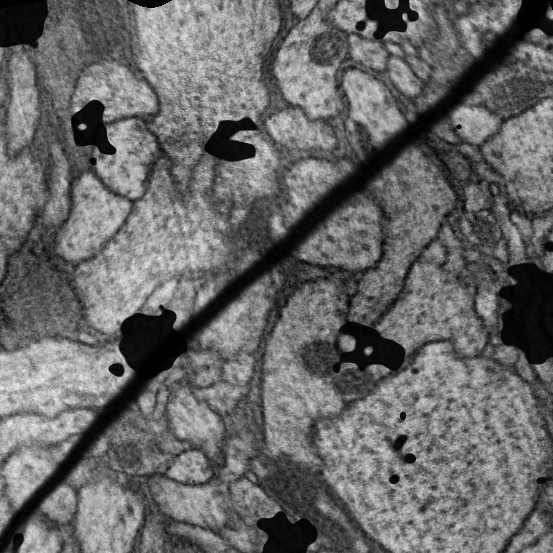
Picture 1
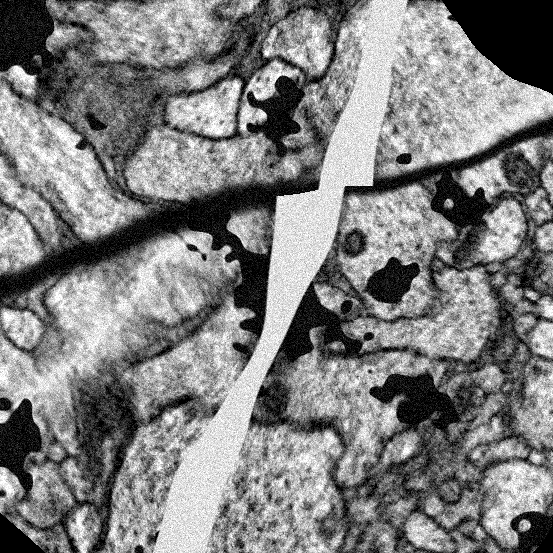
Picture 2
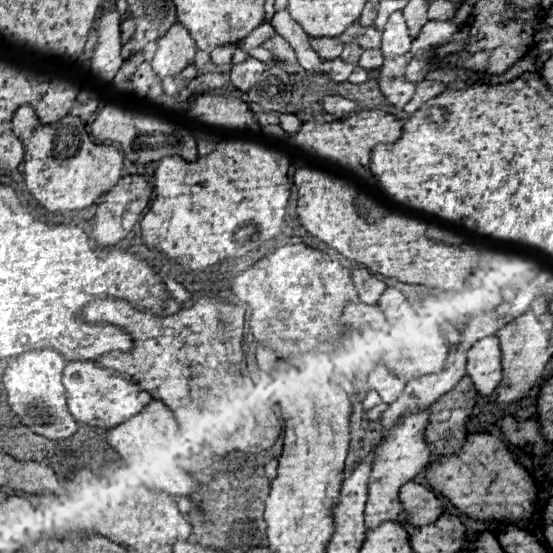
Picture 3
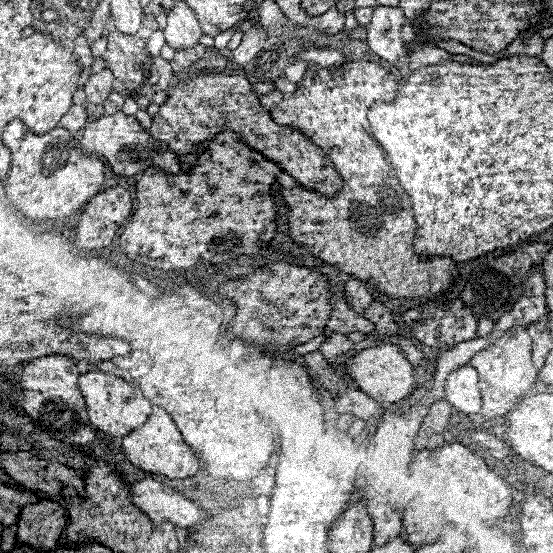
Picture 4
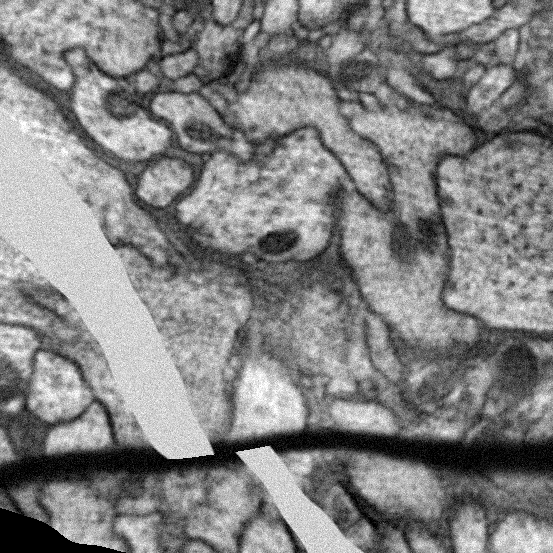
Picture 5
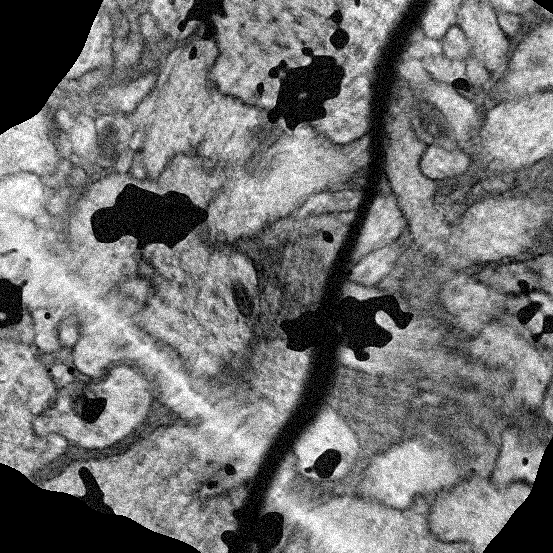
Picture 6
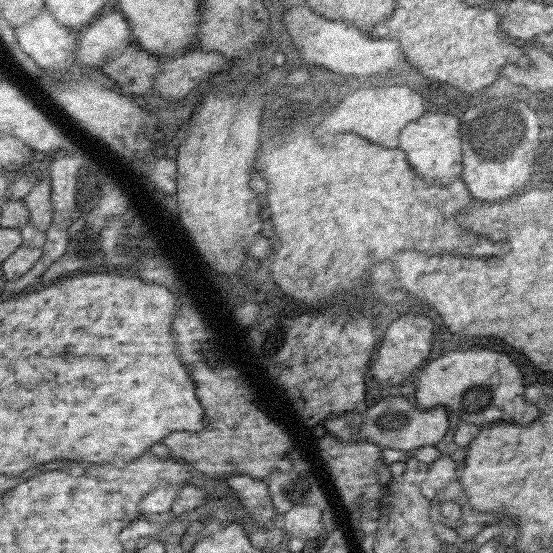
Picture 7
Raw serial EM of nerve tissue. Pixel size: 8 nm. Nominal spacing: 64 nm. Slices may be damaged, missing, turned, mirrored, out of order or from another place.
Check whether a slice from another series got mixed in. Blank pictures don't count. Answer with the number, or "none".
none

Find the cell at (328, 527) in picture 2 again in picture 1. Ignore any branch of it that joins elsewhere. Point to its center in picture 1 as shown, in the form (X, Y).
(443, 456)

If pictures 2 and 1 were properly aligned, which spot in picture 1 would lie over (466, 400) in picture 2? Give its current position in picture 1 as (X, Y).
(484, 228)

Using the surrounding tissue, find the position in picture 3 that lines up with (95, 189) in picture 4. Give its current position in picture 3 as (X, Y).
(111, 177)

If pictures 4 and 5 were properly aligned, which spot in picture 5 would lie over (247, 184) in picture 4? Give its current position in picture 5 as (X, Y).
(319, 185)

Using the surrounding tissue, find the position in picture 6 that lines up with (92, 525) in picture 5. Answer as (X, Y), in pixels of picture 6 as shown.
(487, 507)

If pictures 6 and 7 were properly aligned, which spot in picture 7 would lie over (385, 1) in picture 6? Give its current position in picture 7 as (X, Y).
(4, 356)

